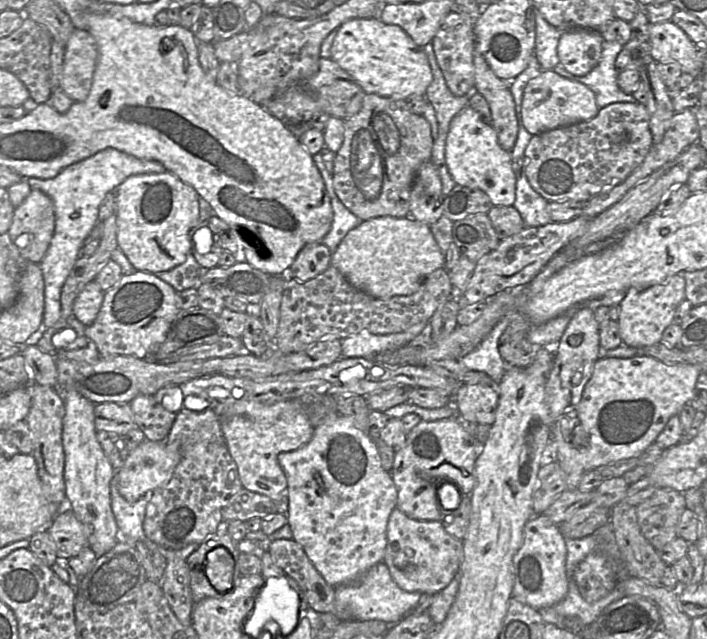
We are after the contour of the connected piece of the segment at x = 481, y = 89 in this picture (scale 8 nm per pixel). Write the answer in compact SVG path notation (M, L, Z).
M476 42L473 63L474 91L479 92L489 104L492 127L495 129L500 146L511 152L517 139L518 121L509 84L495 75L477 50Z

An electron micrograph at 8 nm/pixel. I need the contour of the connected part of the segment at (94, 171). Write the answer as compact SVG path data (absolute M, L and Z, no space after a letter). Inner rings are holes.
M114 148L104 149L95 155L64 168L51 179L28 178L31 189L48 195L54 204L55 231L50 246L39 263L44 279L43 327L52 327L61 314L61 292L82 248L99 221L99 208L108 192L115 192L126 178L132 175L164 173L161 163L140 159Z

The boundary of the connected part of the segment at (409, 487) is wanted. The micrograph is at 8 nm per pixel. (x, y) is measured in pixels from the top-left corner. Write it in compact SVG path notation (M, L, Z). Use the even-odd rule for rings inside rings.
M454 417L421 420L407 433L405 444L395 452L391 474L398 491L397 508L417 520L443 520L436 481L442 481L439 487L451 481L462 496L471 494L476 486L477 442Z

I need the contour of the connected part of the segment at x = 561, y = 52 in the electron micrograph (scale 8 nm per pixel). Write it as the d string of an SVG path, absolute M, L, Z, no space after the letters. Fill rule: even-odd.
M573 28L562 31L557 54L565 70L576 76L589 73L599 62L603 36L591 29Z

